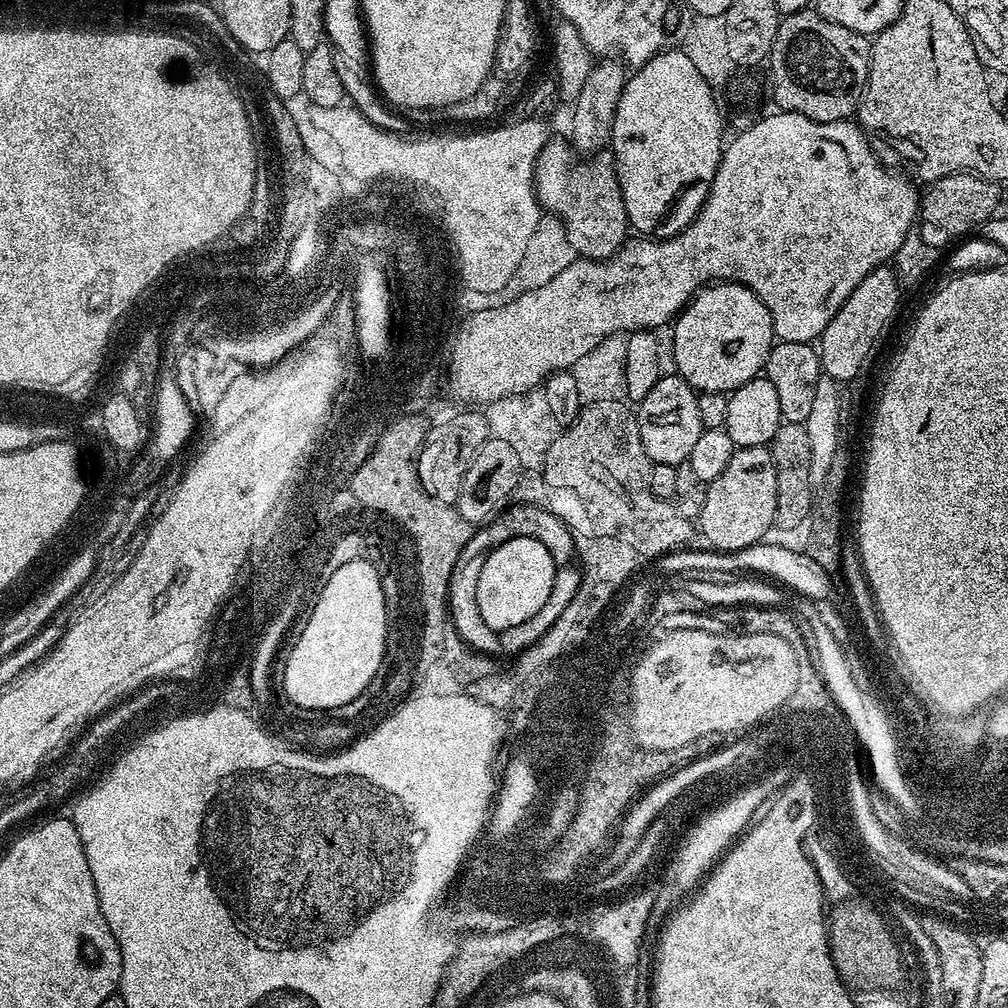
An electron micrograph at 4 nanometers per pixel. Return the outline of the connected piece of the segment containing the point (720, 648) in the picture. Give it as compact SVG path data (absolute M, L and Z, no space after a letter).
M706 630L676 632L646 653L635 683L643 744L675 746L691 736L704 740L711 732L740 734L779 713L786 693L794 695L794 661L772 630L724 638Z

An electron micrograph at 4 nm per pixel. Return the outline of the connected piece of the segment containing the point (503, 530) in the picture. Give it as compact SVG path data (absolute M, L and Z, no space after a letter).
M513 503L511 507L503 509L472 536L471 542L468 543L467 548L464 548L457 560L457 564L455 564L455 568L453 568L456 576L451 576L449 584L460 584L460 576L464 576L464 568L468 568L468 564L476 564L476 561L486 557L493 548L498 547L502 542L509 541L510 538L533 537L550 550L550 556L554 558L557 564L567 563L570 560L568 558L572 558L575 555L575 535L572 534L564 521L557 518L555 512L549 511L542 504L540 506L515 504Z

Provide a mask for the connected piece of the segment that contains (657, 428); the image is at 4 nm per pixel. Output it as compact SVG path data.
M678 374L661 375L656 385L640 401L635 409L638 430L642 434L642 446L653 464L675 464L687 461L698 438L705 430L698 415L698 393Z

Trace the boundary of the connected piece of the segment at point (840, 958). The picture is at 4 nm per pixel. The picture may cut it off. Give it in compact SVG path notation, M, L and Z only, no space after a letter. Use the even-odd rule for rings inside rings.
M839 905L833 908L828 924L828 945L842 983L866 989L895 984L900 976L900 963L886 926L880 924L880 920L865 907L847 908Z

